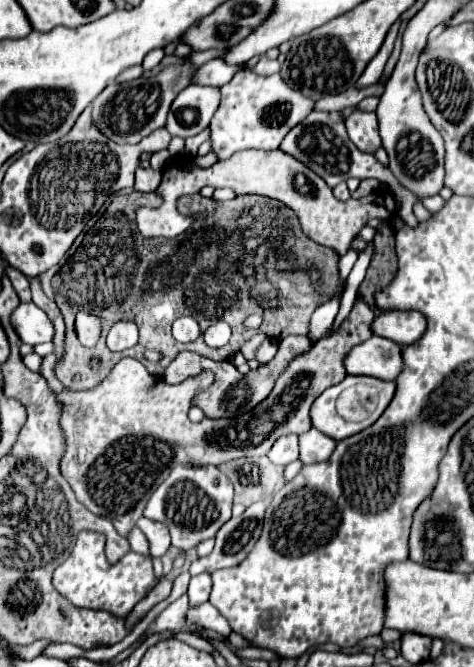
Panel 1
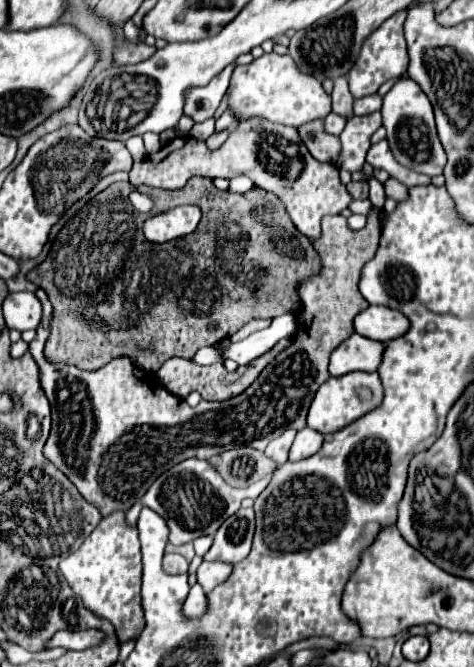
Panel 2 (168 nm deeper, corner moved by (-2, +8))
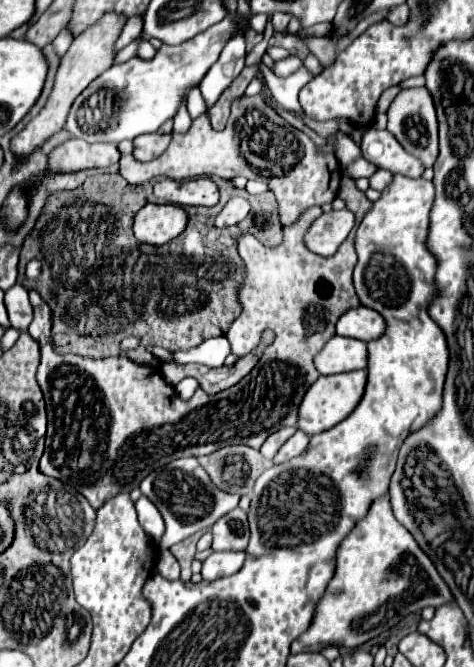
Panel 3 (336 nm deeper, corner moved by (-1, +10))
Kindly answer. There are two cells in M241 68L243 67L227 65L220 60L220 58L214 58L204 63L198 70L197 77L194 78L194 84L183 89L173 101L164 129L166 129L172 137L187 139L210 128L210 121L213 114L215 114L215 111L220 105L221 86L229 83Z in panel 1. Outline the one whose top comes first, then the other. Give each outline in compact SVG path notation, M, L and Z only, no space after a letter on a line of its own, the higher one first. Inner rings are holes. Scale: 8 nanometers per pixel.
M220 58L211 59L200 67L197 77L194 78L194 84L221 88L229 83L241 68L243 67L227 65Z
M192 84L173 101L166 127L172 137L187 139L210 128L210 121L220 105L219 86Z

